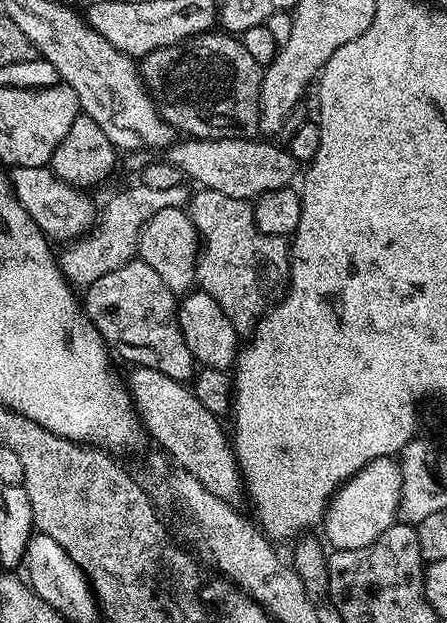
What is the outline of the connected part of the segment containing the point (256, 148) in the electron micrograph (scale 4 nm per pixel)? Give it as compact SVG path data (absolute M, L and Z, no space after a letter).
M253 137L178 140L170 146L168 160L176 169L182 171L189 181L191 178L192 181L199 182L199 187L224 192L224 196L253 200L264 192L291 185L295 181L293 178L296 163L289 149L278 144L273 146L270 143L273 141L270 140L254 141Z

